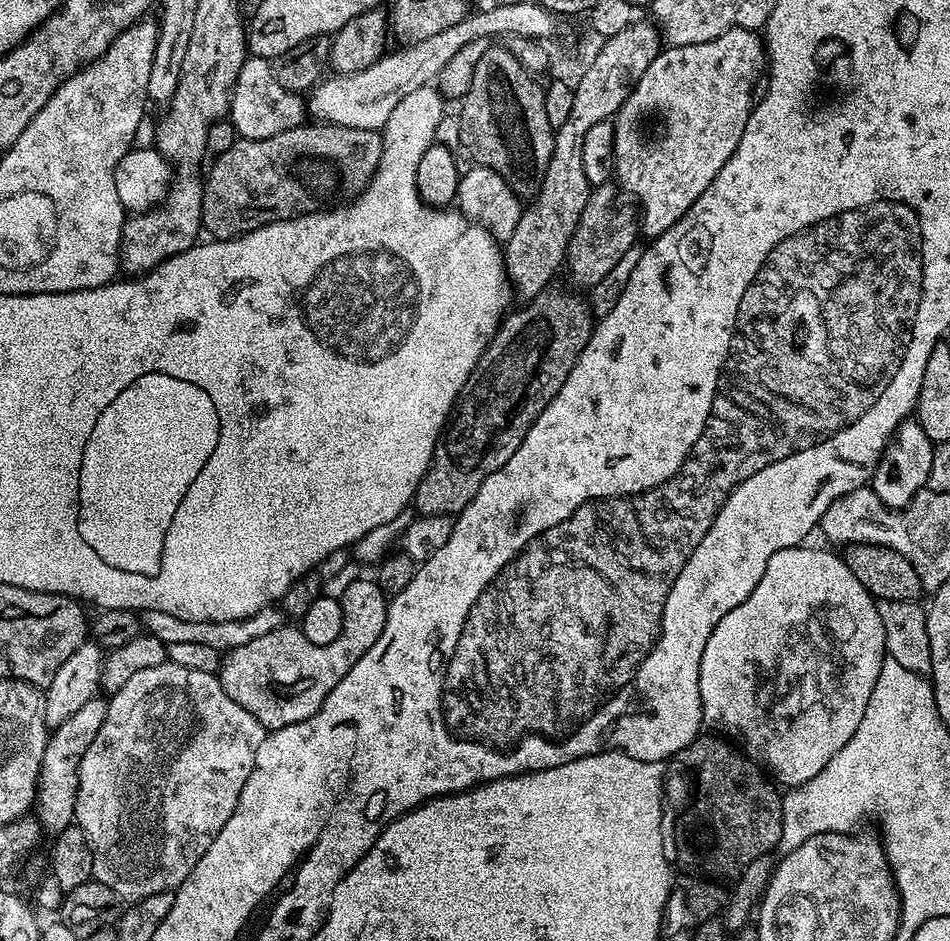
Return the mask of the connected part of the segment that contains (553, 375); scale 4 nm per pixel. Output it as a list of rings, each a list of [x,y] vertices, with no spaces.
[[[575,291],[539,292],[532,300],[527,301],[516,313],[505,315],[495,336],[487,341],[481,351],[480,361],[472,367],[468,381],[462,386],[460,397],[452,407],[452,415],[448,418],[440,441],[432,455],[430,466],[418,482],[414,497],[414,507],[420,516],[455,517],[480,492],[482,482],[494,474],[522,446],[532,423],[546,410],[546,406],[562,390],[570,370],[578,362],[586,342],[590,342],[594,327],[594,313],[589,301],[584,300]]]

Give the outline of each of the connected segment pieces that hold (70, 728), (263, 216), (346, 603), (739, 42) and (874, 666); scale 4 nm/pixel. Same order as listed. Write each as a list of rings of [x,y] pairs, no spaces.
[[[93,698],[90,702],[86,702],[86,706],[82,706],[82,710],[70,714],[70,718],[66,718],[66,722],[62,722],[62,726],[58,726],[49,735],[38,781],[40,824],[49,834],[73,827],[80,763],[86,750],[90,750],[90,742],[94,742],[94,734],[98,734],[102,722],[106,722],[106,714],[108,713],[108,700],[100,699]]]
[[[305,122],[296,128],[282,130],[282,134],[274,134],[270,138],[261,140],[245,140],[243,138],[233,139],[233,144],[217,158],[212,164],[212,169],[207,169],[204,180],[204,193],[202,194],[202,218],[200,223],[205,233],[209,232],[209,237],[218,240],[235,240],[236,237],[246,234],[255,228],[261,228],[263,224],[278,222],[279,220],[290,220],[293,216],[306,216],[309,212],[327,209],[337,202],[351,202],[363,192],[364,187],[372,181],[372,176],[378,170],[380,159],[382,158],[382,148],[384,138],[379,131],[362,130],[361,128],[351,128],[350,126],[338,126],[337,124],[326,124],[323,122]]]
[[[361,576],[343,591],[339,602],[343,614],[342,631],[338,638],[328,643],[326,647],[310,642],[310,638],[306,638],[299,627],[285,626],[223,655],[218,671],[219,678],[223,682],[223,689],[247,713],[253,714],[265,731],[276,731],[286,725],[294,725],[312,717],[320,709],[330,690],[338,682],[342,682],[342,678],[353,668],[354,663],[358,662],[362,654],[366,654],[366,650],[370,650],[374,642],[381,637],[388,617],[388,598],[377,581],[373,579],[370,581],[367,577]]]
[[[731,28],[726,34],[722,34],[710,42],[698,42],[697,44],[678,46],[677,48],[665,47],[656,55],[654,62],[650,62],[650,66],[646,66],[646,74],[642,74],[642,78],[632,87],[632,93],[628,95],[626,102],[620,107],[620,111],[614,117],[616,125],[616,133],[614,134],[614,154],[616,155],[614,176],[618,181],[619,187],[623,191],[625,188],[637,200],[635,203],[639,208],[638,219],[645,237],[647,235],[648,238],[660,236],[666,230],[670,230],[670,226],[678,223],[688,213],[690,206],[694,206],[694,202],[698,202],[700,195],[711,186],[718,174],[718,170],[722,170],[722,166],[726,166],[726,162],[732,157],[738,142],[742,138],[742,130],[746,126],[748,116],[752,113],[754,107],[752,91],[755,90],[756,83],[760,80],[760,75],[762,80],[765,72],[766,45],[763,39],[750,28]]]
[[[787,548],[778,550],[770,562],[766,562],[766,574],[754,586],[750,598],[742,602],[742,606],[734,606],[718,626],[714,626],[714,634],[710,634],[710,642],[706,642],[706,650],[702,654],[702,666],[698,686],[700,687],[700,705],[704,711],[704,720],[707,723],[717,724],[729,732],[727,735],[742,749],[749,760],[755,762],[761,769],[766,770],[777,785],[791,790],[810,782],[850,742],[854,730],[858,730],[858,722],[862,722],[862,714],[866,714],[866,702],[870,702],[870,694],[874,690],[874,682],[878,682],[878,674],[882,670],[882,662],[886,655],[884,650],[884,631],[882,630],[882,618],[878,618],[876,600],[854,578],[850,566],[839,555],[832,552],[823,552],[820,548]]]

